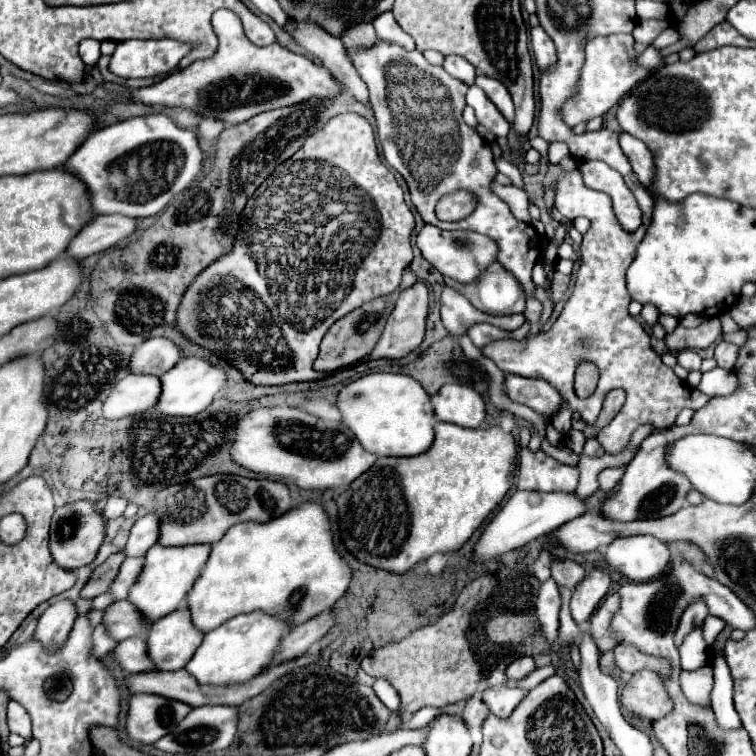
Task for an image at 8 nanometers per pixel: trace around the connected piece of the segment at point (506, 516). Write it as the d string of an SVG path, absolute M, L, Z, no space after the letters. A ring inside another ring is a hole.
M516 490L512 494L512 498L492 516L492 520L484 528L482 536L478 538L478 542L474 546L472 562L474 564L484 564L488 560L498 560L498 556L504 556L506 552L522 548L524 544L554 532L556 528L560 528L562 524L570 522L572 518L576 518L584 512L586 512L586 504L576 494Z

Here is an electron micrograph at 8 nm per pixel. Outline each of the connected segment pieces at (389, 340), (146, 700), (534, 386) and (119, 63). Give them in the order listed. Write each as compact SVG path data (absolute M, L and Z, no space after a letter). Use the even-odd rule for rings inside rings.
M412 286L412 298L406 296L406 304L396 304L390 320L378 340L372 358L404 358L414 352L426 330L426 314L428 314L428 286Z
M134 694L128 704L126 734L142 744L154 744L166 736L186 714L190 706L156 694Z
M508 374L506 392L508 392L510 400L526 404L544 416L554 416L560 410L562 398L560 398L558 390L545 380Z
M126 40L116 44L110 72L122 78L146 78L176 70L190 46L178 40Z

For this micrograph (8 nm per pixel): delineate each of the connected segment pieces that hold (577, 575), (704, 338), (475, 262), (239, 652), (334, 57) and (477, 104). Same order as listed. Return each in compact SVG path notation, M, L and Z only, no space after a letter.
M572 560L564 562L552 562L552 578L558 582L558 586L566 586L568 590L574 590L582 578L586 578L586 572L580 564Z
M704 318L704 322L696 328L684 328L678 324L670 334L666 334L664 342L670 350L680 352L684 348L708 348L712 342L722 336L718 318Z
M426 224L420 234L416 236L416 246L420 248L422 256L432 262L432 266L446 278L452 278L460 284L470 284L478 280L478 274L482 274L482 270L486 266L490 266L492 262L496 262L496 254L498 254L498 244L478 232L472 230L440 230L436 226Z
M252 612L252 614L240 614L216 630L204 634L204 640L200 648L194 652L192 660L186 664L186 672L196 678L198 684L212 684L212 686L230 686L238 682L248 682L258 672L264 670L264 666L270 662L272 654L278 650L282 634L288 632L288 628L264 614L264 612Z
M288 22L286 30L312 56L320 58L322 64L334 74L334 78L338 82L342 82L346 86L346 90L352 92L352 96L360 104L364 104L366 108L372 108L370 100L368 100L366 84L362 82L362 78L354 70L354 64L350 62L350 56L346 54L346 48L342 46L340 38L334 38L334 36L326 34L326 30L322 30L314 22Z
M476 84L468 88L466 104L474 108L476 118L482 126L486 126L496 136L508 136L510 122L506 122L506 118L502 118L502 112L488 100L488 96Z

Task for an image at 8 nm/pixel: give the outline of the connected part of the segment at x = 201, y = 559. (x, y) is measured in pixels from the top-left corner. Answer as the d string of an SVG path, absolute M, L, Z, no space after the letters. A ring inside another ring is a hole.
M154 544L144 558L142 574L138 576L138 582L134 582L134 588L130 588L128 602L134 602L142 614L146 614L146 622L156 622L158 618L174 612L184 602L190 586L198 578L204 562L208 560L210 546L208 544L196 544L196 546L182 546L182 548L166 548L160 544Z

